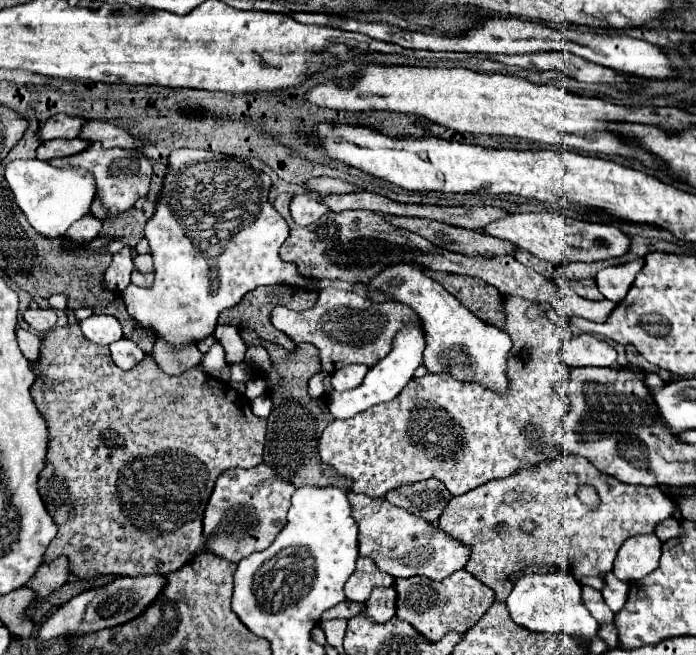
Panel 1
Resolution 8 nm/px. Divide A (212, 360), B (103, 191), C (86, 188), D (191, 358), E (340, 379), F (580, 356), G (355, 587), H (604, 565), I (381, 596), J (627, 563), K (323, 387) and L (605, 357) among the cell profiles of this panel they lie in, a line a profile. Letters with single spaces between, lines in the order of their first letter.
A
B
C
D
E
F L
G
H
I
J
K

